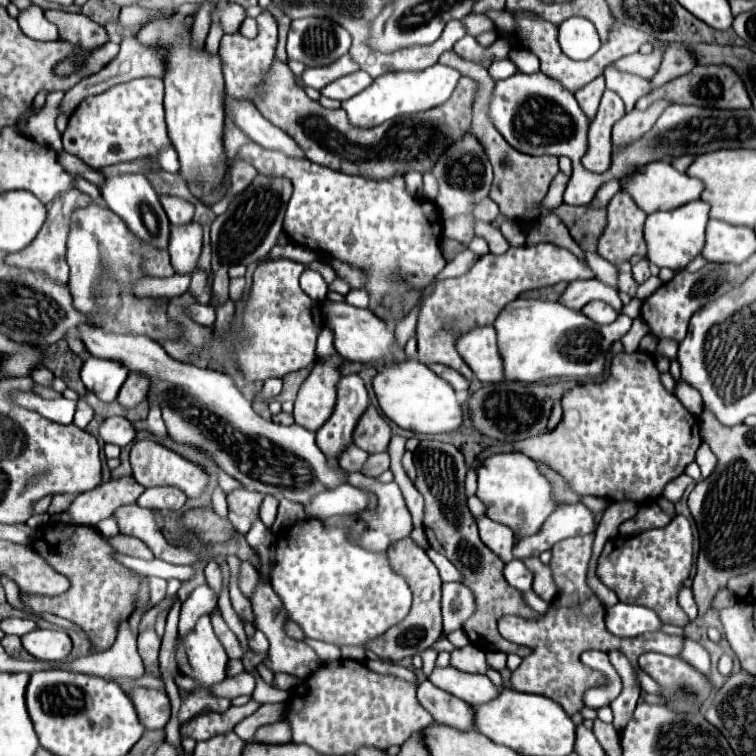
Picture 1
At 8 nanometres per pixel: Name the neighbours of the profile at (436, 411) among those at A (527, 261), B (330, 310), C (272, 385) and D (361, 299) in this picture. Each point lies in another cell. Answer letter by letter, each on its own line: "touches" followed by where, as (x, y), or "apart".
A: touches (420, 361)
B: touches (398, 361)
C: apart
D: apart

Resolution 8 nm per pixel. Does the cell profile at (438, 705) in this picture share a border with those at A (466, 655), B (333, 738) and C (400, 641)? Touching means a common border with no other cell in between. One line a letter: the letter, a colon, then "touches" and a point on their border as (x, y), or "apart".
A: apart
B: touches (422, 705)
C: apart

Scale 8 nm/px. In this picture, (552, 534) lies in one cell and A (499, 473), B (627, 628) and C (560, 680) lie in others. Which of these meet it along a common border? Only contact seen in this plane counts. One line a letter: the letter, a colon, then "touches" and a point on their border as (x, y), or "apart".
A: touches (543, 524)
B: apart
C: touches (572, 537)

